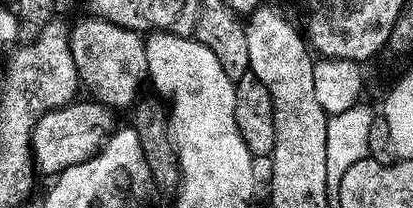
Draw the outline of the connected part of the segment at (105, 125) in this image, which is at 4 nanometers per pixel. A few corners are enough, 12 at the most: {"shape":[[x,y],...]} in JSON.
{"shape":[[82,99],[35,121],[32,160],[56,176],[99,151],[110,106]]}

